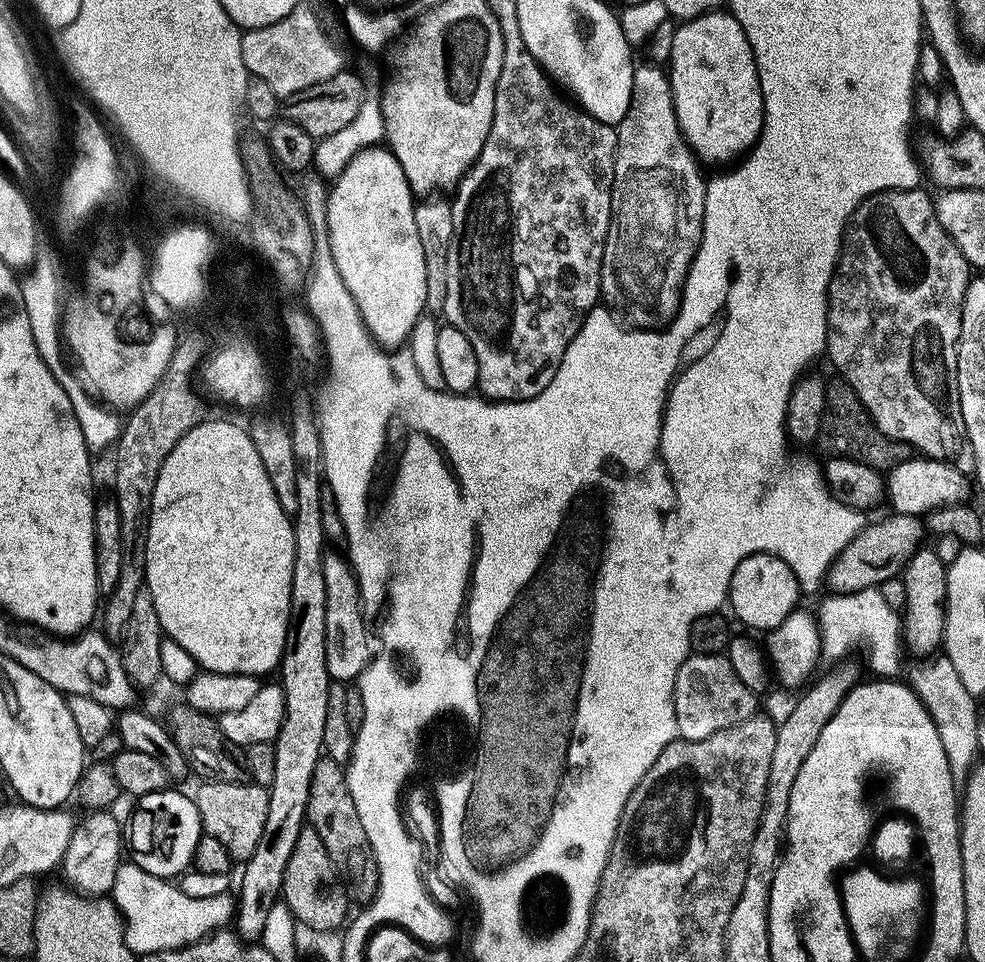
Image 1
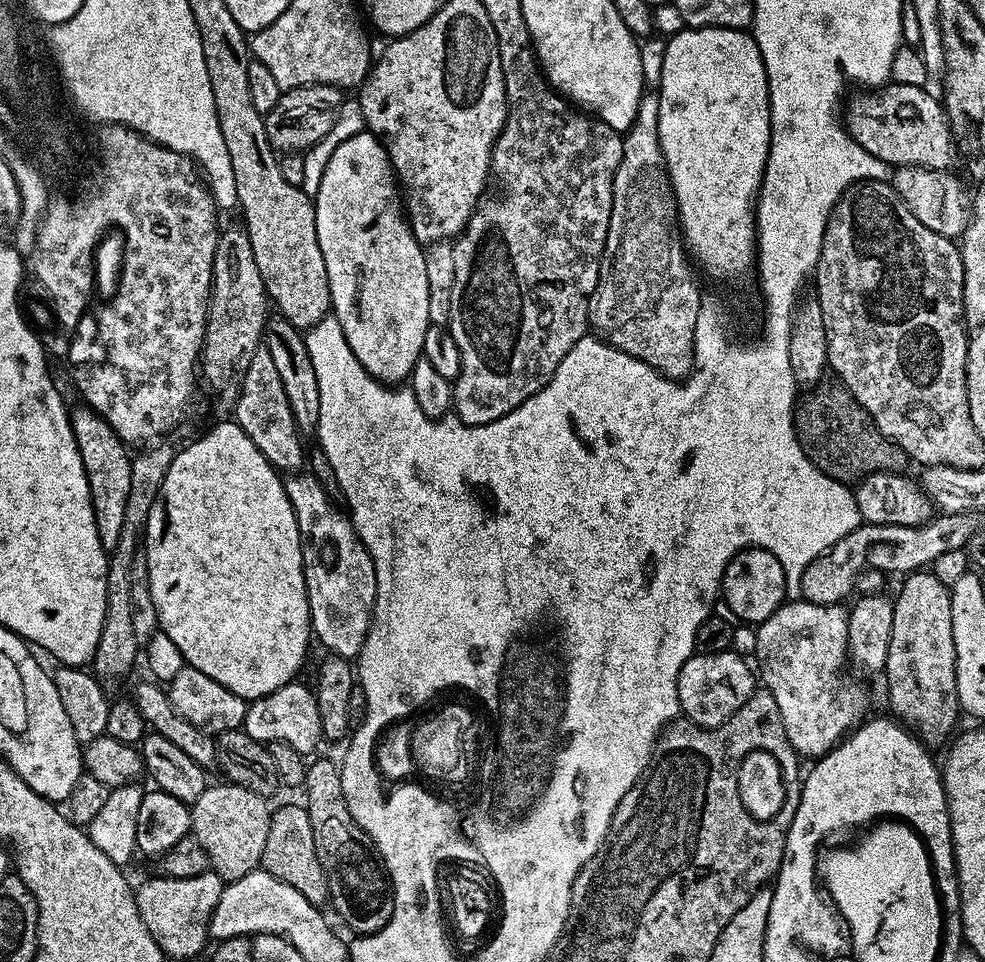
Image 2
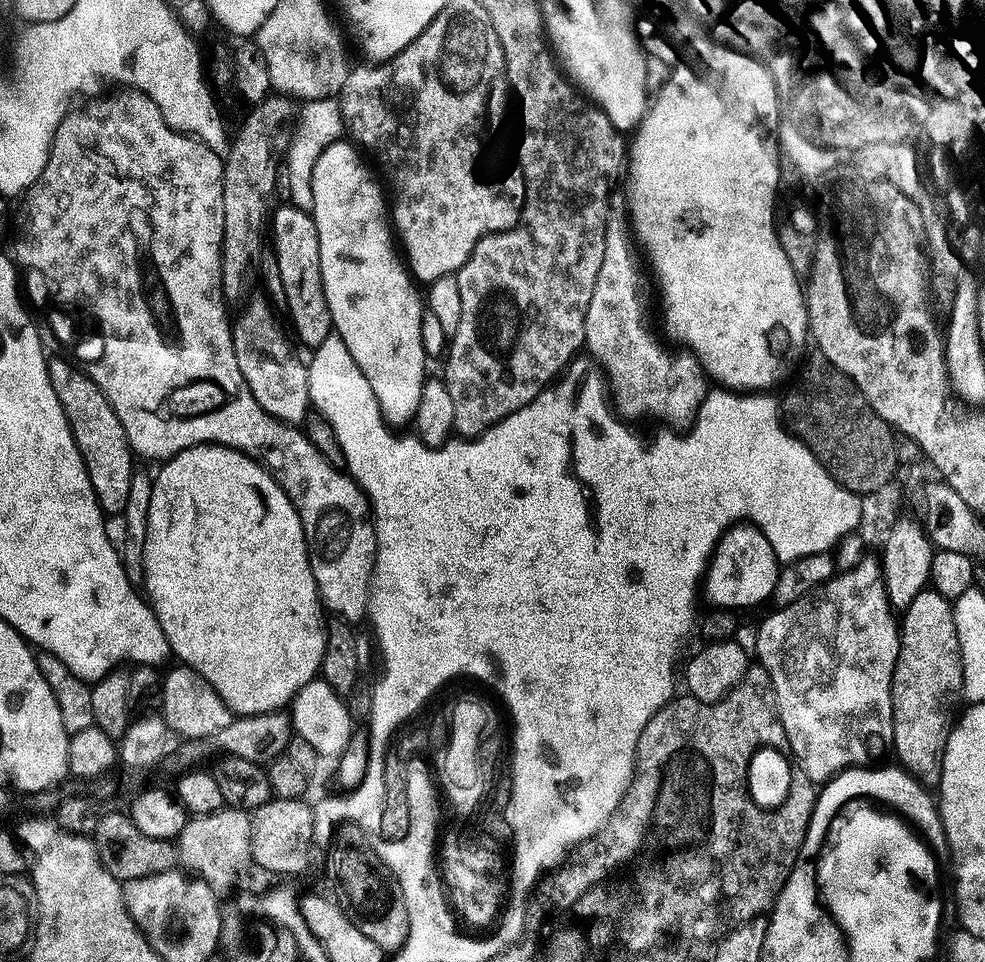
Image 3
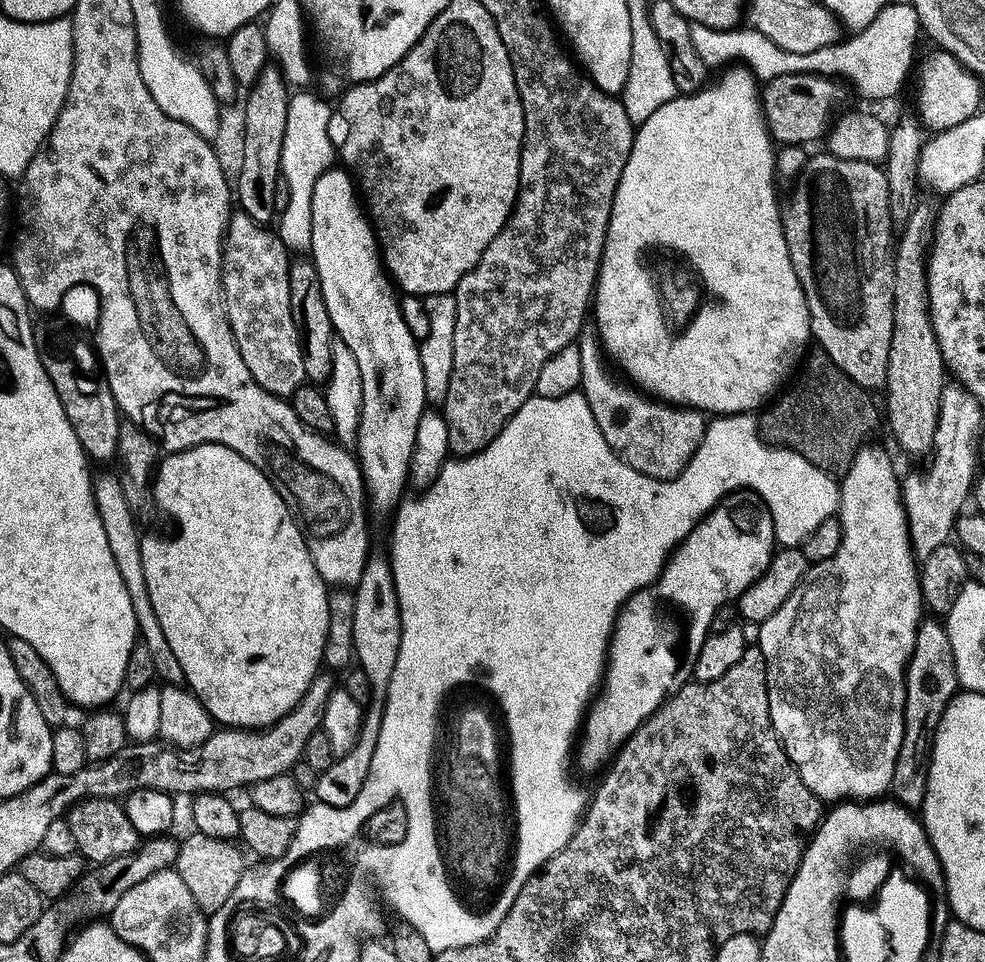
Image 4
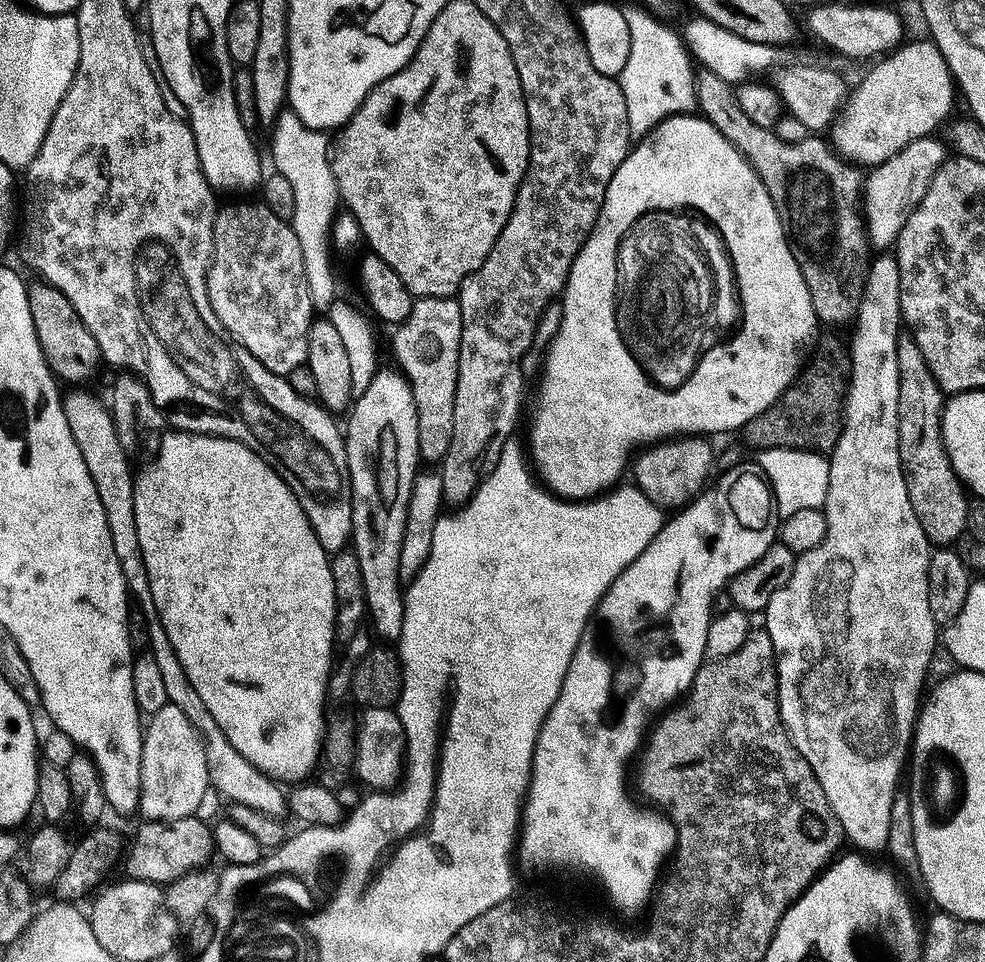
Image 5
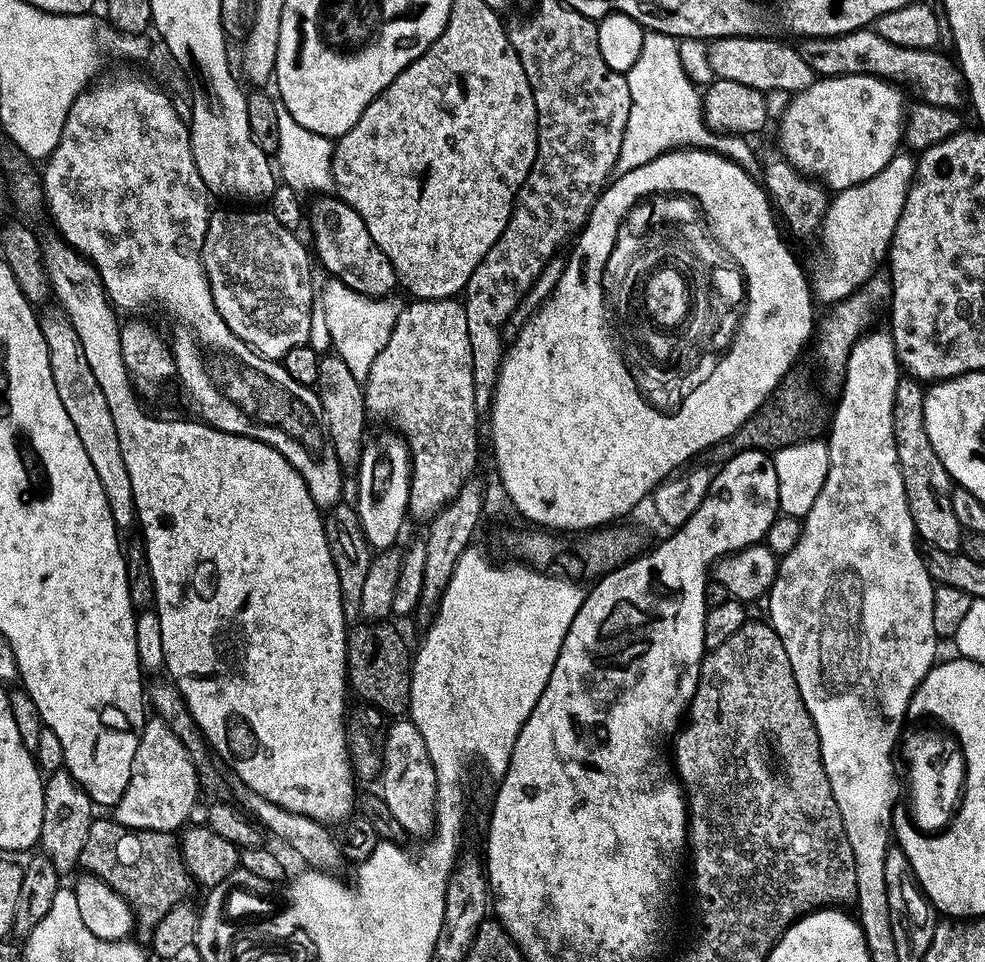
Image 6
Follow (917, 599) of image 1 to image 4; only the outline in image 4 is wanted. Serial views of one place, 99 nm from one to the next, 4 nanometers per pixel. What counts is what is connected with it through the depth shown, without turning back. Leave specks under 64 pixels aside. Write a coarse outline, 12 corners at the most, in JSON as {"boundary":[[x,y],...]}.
{"boundary":[[925,619],[906,669],[891,799],[923,809],[932,741],[960,691],[948,629]]}

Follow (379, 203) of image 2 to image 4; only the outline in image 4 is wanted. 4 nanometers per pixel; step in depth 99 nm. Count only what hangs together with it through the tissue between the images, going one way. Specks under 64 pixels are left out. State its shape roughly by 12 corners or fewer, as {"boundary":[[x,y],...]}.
{"boundary":[[353,177],[314,188],[310,259],[361,371],[355,451],[391,517],[429,407]]}

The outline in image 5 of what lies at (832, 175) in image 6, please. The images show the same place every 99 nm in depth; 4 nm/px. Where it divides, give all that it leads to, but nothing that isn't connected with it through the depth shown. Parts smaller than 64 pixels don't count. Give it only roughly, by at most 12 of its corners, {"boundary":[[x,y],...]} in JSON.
{"boundary":[[905,43],[855,86],[830,144],[868,170],[953,119],[934,43]]}

